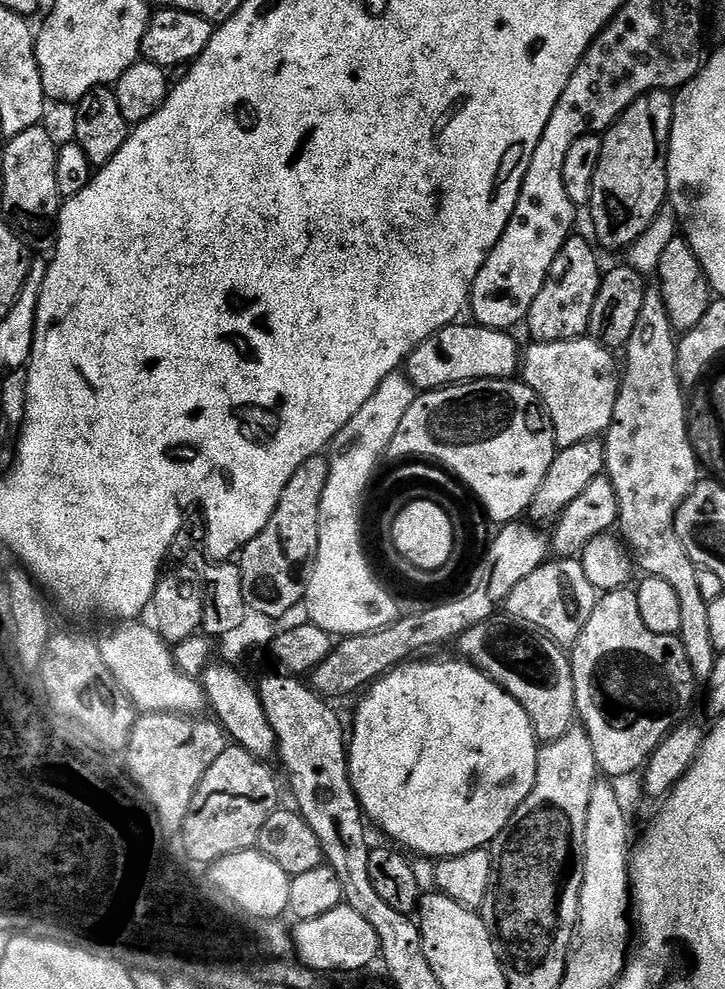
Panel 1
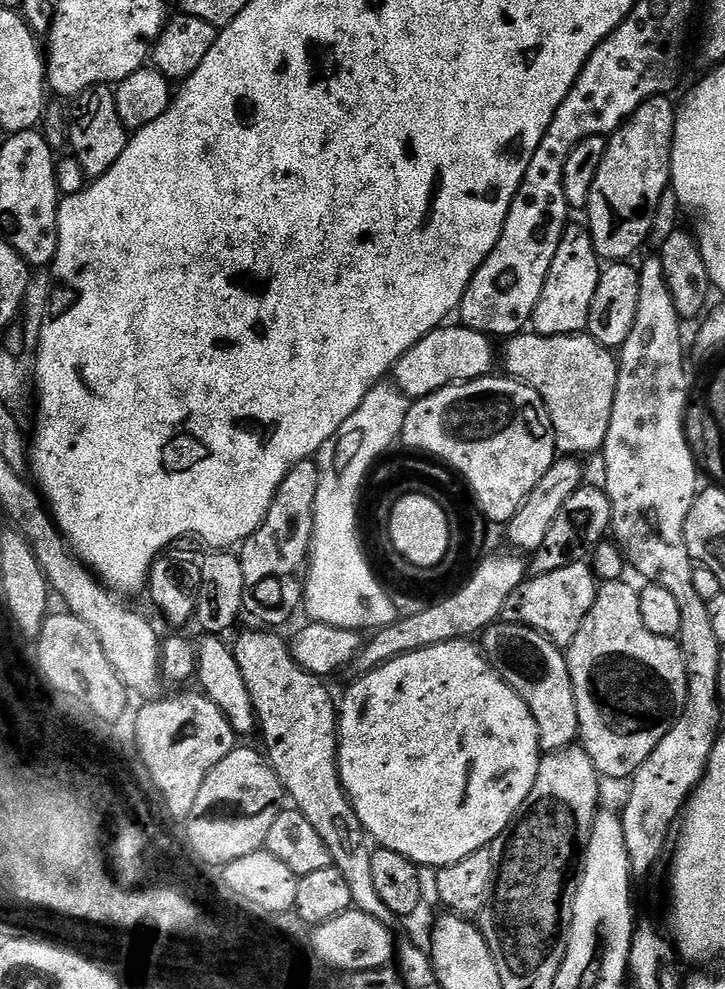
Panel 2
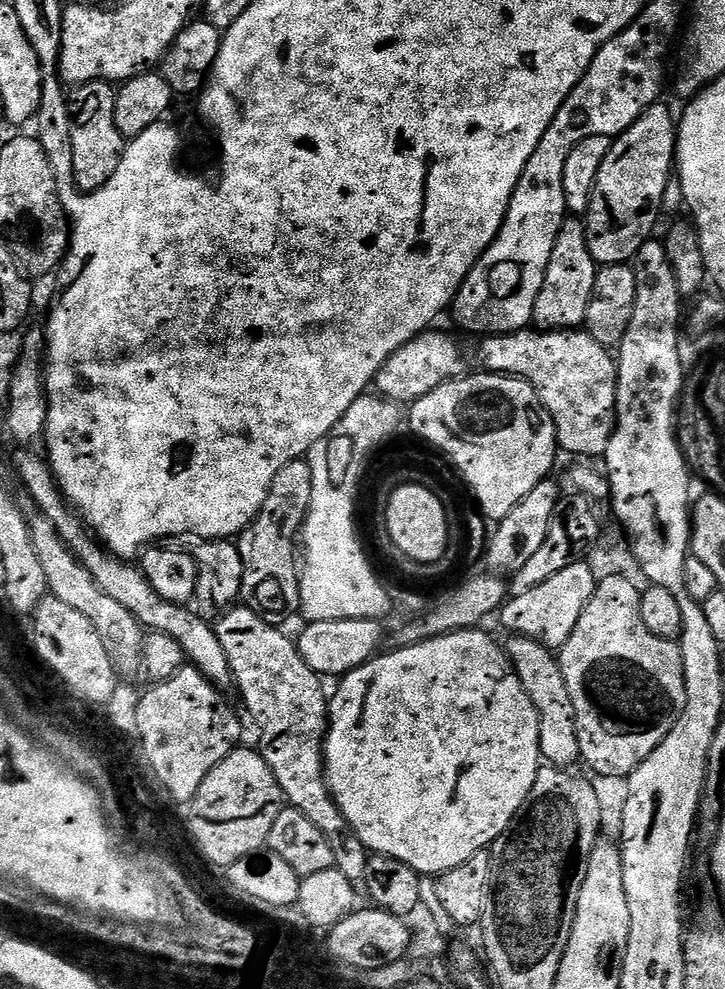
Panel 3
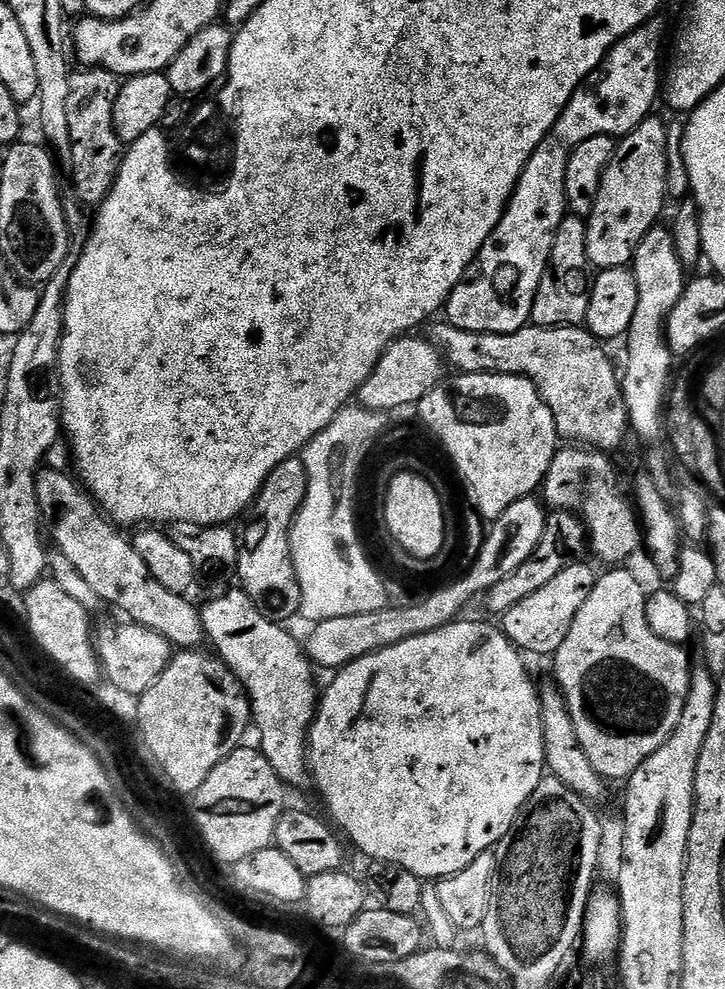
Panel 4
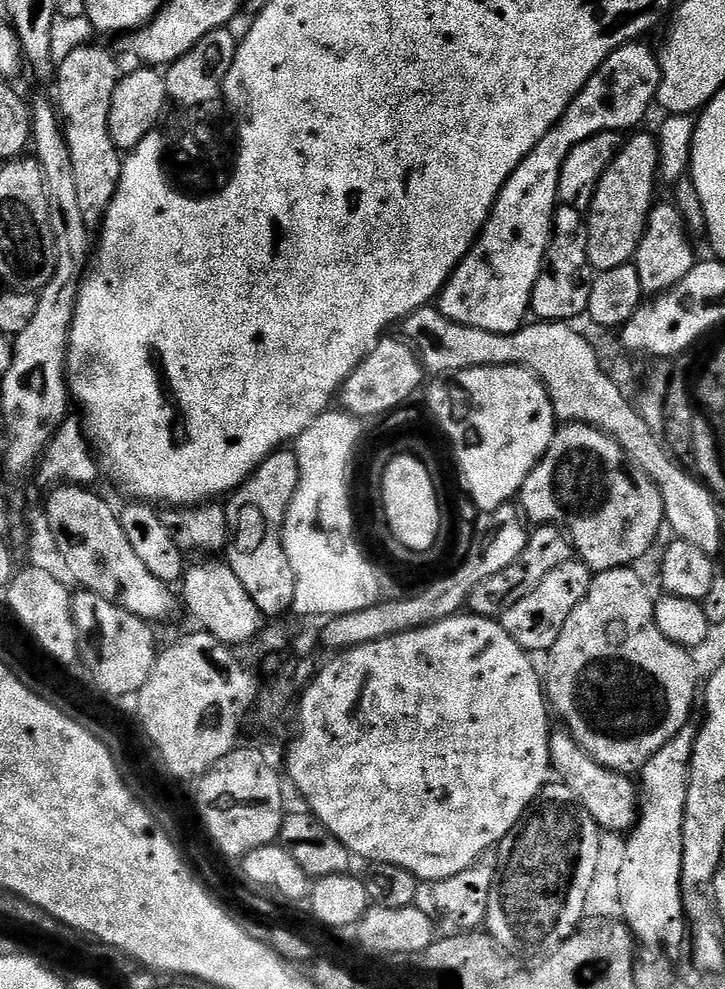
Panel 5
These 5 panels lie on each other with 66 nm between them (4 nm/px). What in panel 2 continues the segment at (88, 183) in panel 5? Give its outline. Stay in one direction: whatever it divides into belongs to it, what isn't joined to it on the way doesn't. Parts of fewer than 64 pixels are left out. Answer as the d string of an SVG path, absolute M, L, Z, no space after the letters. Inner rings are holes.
M98 84L80 93L71 104L72 109L66 112L67 147L76 157L78 166L82 166L85 177L95 178L106 174L110 166L122 158L122 150L126 150L130 139L129 129L118 118L116 93L109 85Z

